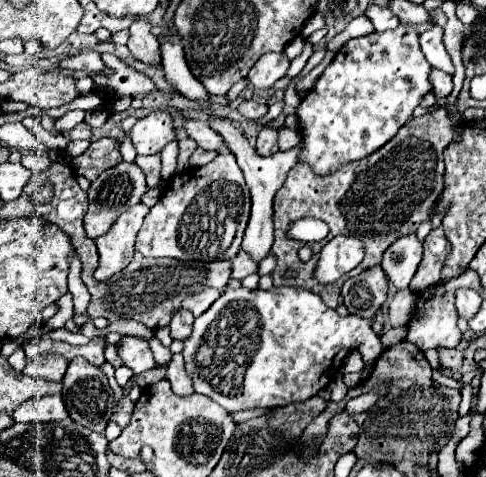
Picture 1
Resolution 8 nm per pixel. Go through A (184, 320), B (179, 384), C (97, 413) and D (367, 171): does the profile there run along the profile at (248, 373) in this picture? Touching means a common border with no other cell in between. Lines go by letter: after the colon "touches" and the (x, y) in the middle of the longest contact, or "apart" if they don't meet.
A: touches (191, 330)
B: touches (187, 373)
C: apart
D: touches (280, 286)

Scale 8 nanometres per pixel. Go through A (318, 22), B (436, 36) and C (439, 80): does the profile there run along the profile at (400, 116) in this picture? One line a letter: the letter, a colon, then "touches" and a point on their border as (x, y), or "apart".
A: apart
B: touches (422, 53)
C: touches (430, 80)

